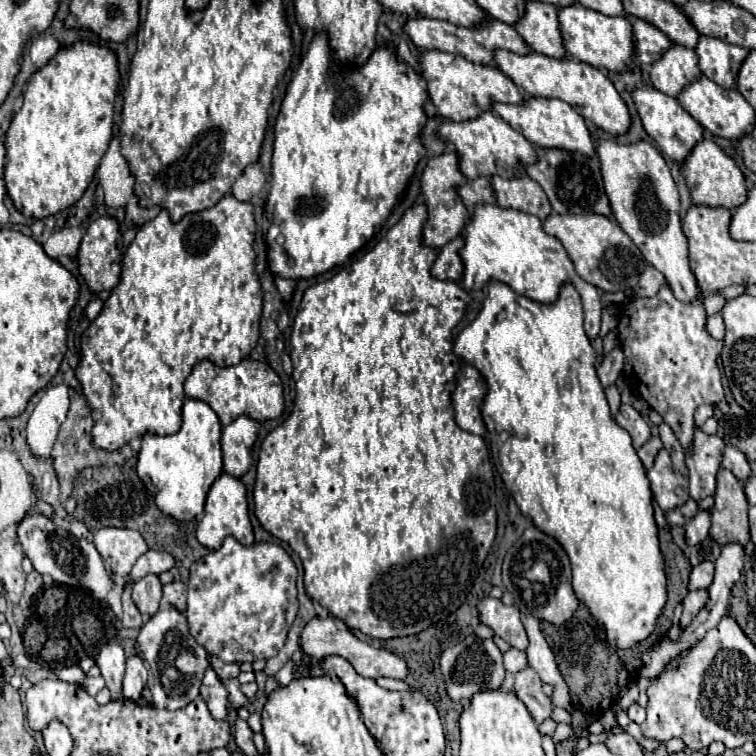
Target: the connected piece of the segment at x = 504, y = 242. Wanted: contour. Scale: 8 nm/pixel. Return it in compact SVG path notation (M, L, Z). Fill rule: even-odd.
M497 204L475 206L475 212L465 226L465 246L461 250L461 258L465 266L463 286L467 290L481 290L483 286L487 286L487 282L499 280L533 302L553 304L559 298L561 284L573 284L583 300L587 336L593 340L599 334L603 308L599 290L577 276L563 244L543 230L537 216L519 210L505 210Z

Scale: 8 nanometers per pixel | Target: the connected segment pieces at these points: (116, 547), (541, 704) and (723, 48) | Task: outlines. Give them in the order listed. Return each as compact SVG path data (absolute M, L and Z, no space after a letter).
M99 528L93 544L103 562L109 564L107 568L115 570L119 576L127 576L137 558L149 550L143 536L129 528Z
M525 668L515 674L513 690L523 700L523 704L527 706L527 710L531 712L531 716L537 724L551 718L551 714L553 714L551 698L541 692L541 686L543 686L543 682L531 668Z
M701 36L695 52L699 56L701 72L723 88L735 88L739 68L749 54L747 48L727 44L711 36Z

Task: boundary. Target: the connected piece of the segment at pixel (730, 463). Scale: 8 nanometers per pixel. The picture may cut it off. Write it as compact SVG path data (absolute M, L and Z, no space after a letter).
M727 446L727 452L723 452L723 468L731 470L741 482L747 482L747 478L751 476L749 460L735 446Z

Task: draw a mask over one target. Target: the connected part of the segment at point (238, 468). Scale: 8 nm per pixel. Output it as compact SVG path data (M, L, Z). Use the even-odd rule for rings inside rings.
M239 416L233 424L223 428L221 436L221 446L223 446L223 470L229 476L243 476L251 462L251 450L257 440L257 430L259 422L249 418L249 416Z

